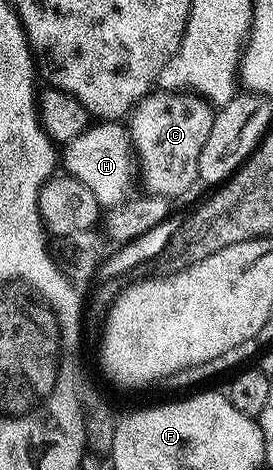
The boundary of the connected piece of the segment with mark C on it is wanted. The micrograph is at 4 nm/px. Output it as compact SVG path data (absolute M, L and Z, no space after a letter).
M156 91L142 97L129 114L129 138L137 173L143 176L143 185L153 197L176 199L191 184L199 181L201 147L213 128L216 110L211 101L195 91Z

